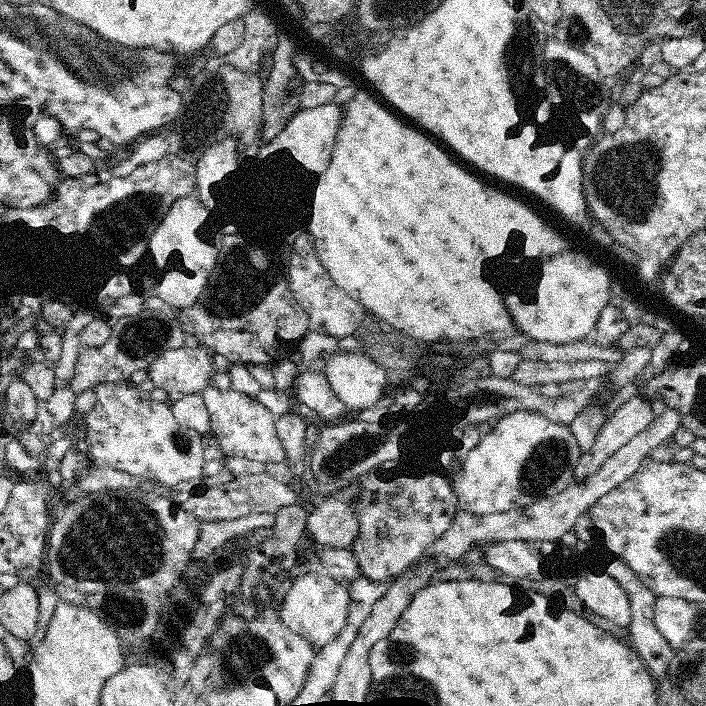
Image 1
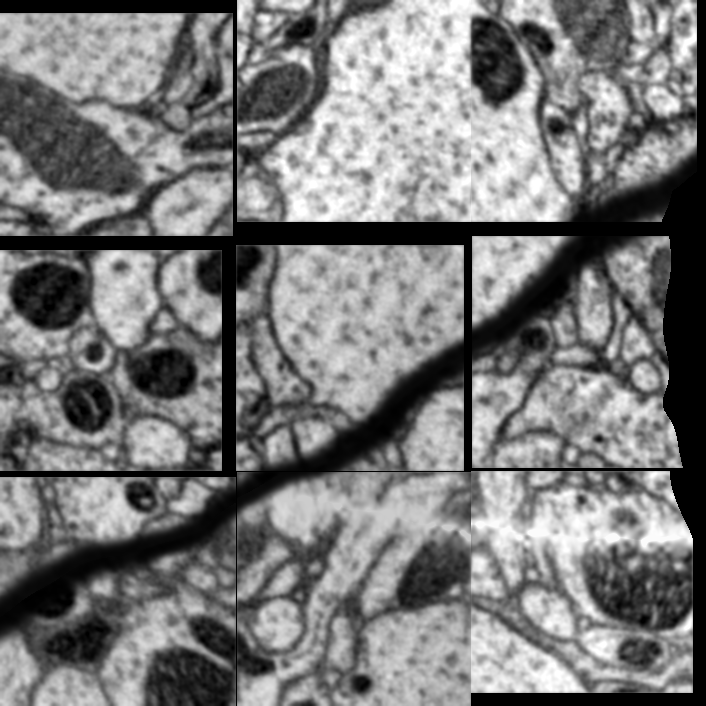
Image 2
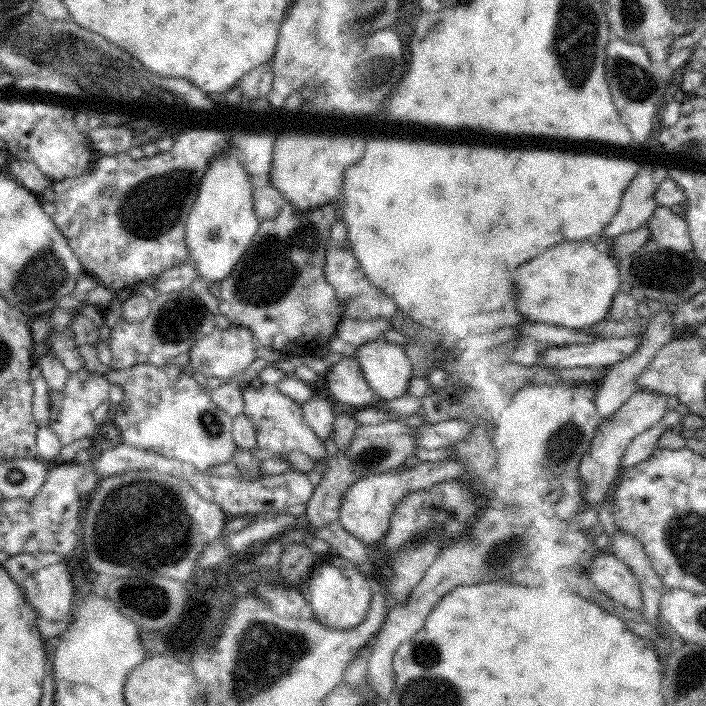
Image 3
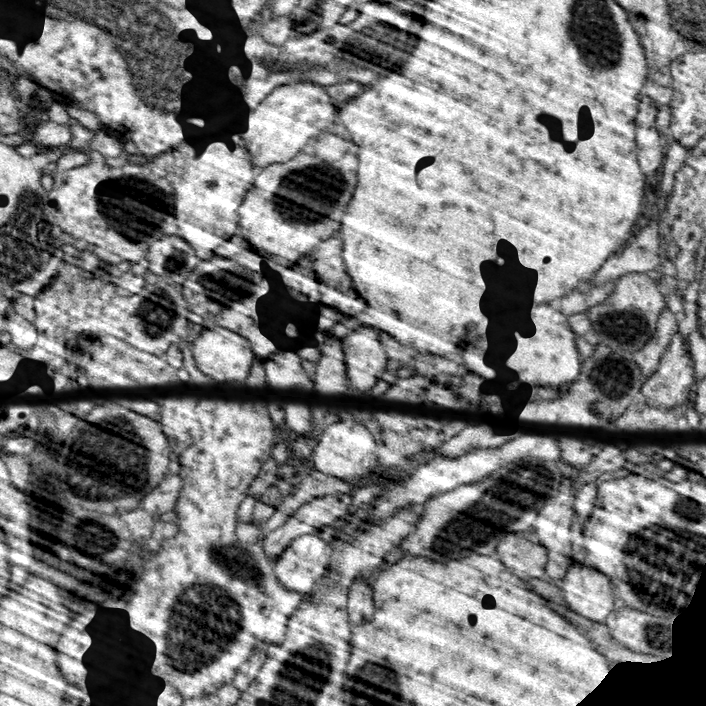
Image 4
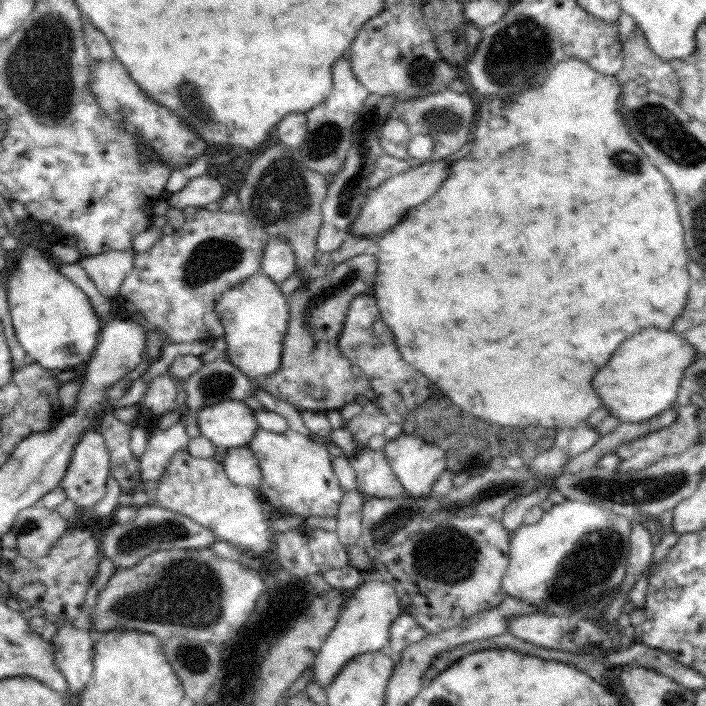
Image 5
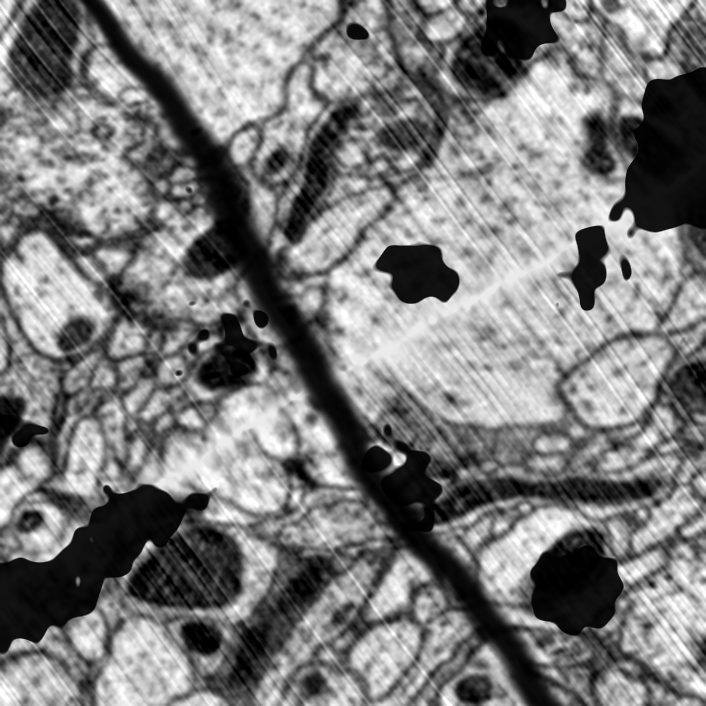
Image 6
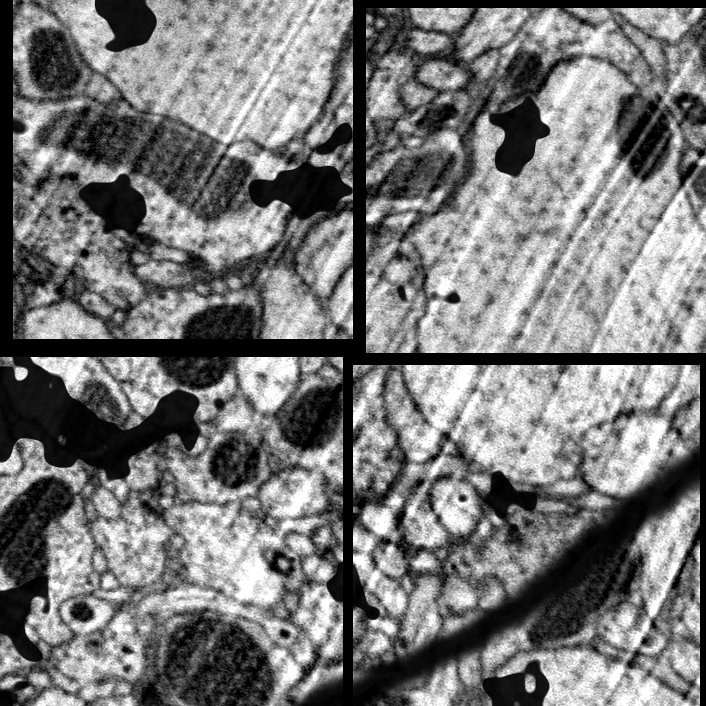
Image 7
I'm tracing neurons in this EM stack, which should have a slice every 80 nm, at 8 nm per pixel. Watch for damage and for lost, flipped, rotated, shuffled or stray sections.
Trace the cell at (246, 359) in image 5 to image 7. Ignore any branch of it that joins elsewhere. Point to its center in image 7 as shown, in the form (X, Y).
(268, 366)

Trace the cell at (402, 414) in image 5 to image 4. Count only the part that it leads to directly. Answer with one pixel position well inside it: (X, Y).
(336, 289)

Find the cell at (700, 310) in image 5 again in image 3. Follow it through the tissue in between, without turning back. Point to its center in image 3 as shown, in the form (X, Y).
(638, 204)

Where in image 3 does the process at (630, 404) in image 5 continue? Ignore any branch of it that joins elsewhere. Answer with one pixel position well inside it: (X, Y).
(574, 285)

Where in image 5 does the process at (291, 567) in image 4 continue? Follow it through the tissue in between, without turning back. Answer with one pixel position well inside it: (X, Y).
(357, 693)

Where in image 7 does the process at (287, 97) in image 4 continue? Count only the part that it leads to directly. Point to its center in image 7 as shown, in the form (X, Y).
(330, 247)

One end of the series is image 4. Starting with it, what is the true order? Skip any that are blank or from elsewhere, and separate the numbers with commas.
4, 2, 7, 3, 1, 6, 5

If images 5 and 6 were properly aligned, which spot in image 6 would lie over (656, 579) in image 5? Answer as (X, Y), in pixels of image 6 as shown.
(641, 589)

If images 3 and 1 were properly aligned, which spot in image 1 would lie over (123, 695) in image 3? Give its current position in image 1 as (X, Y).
(91, 703)

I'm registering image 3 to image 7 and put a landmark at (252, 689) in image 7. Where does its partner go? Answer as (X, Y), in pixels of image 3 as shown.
(165, 537)

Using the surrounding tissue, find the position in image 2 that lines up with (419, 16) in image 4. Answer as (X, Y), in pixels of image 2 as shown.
(313, 47)

